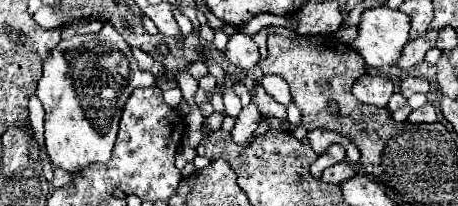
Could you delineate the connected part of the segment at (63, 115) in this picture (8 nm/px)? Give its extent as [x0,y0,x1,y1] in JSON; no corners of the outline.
[35,23,155,173]

